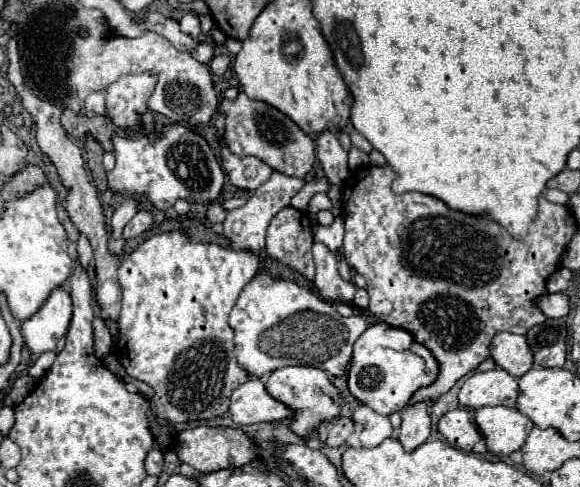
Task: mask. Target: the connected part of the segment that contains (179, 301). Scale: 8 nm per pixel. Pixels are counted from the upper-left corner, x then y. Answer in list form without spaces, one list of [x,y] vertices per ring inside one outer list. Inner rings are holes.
[[[166,232],[166,234],[156,234],[152,238],[148,238],[144,244],[140,244],[130,256],[126,256],[120,266],[118,266],[118,282],[122,288],[122,310],[120,310],[120,318],[118,318],[118,342],[116,342],[116,356],[120,360],[120,364],[124,366],[124,370],[136,378],[146,382],[152,390],[154,390],[154,398],[152,398],[152,406],[158,418],[164,418],[172,424],[178,422],[188,422],[188,420],[212,420],[216,416],[222,416],[228,410],[230,404],[230,394],[234,388],[238,388],[240,384],[244,384],[248,380],[246,370],[242,370],[232,354],[232,328],[228,326],[228,314],[232,310],[232,306],[238,300],[238,294],[242,292],[242,288],[254,278],[254,274],[258,272],[256,262],[242,262],[240,258],[236,258],[236,262],[224,262],[224,246],[196,246],[188,240],[188,236],[184,236],[182,232]]]

